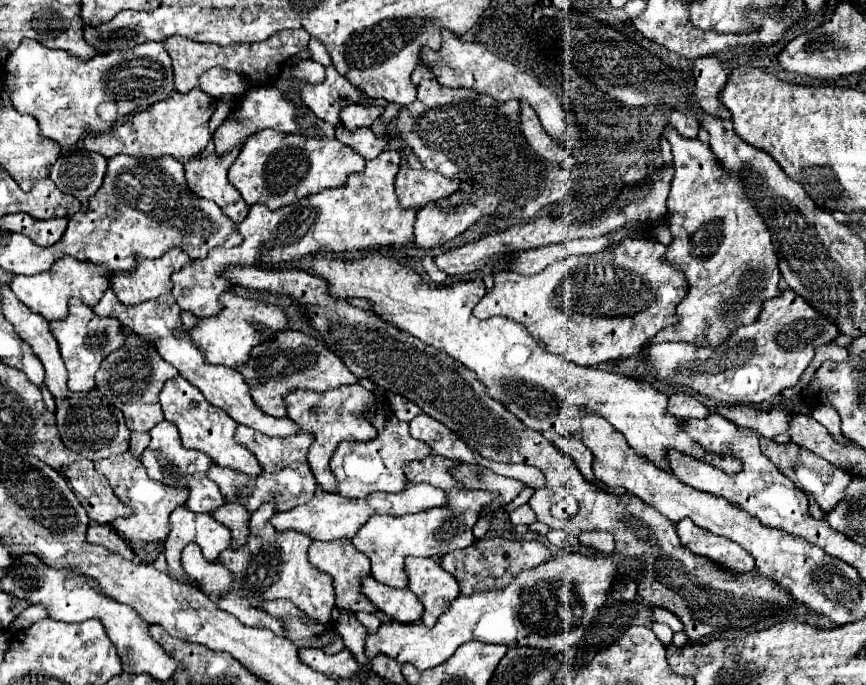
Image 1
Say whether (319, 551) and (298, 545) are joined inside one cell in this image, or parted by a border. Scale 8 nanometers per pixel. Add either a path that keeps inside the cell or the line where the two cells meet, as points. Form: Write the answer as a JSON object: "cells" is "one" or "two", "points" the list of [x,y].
{"cells":"two","points":[[313,541],[308,548],[308,560],[314,568],[332,577],[332,586],[336,595],[336,607]]}

